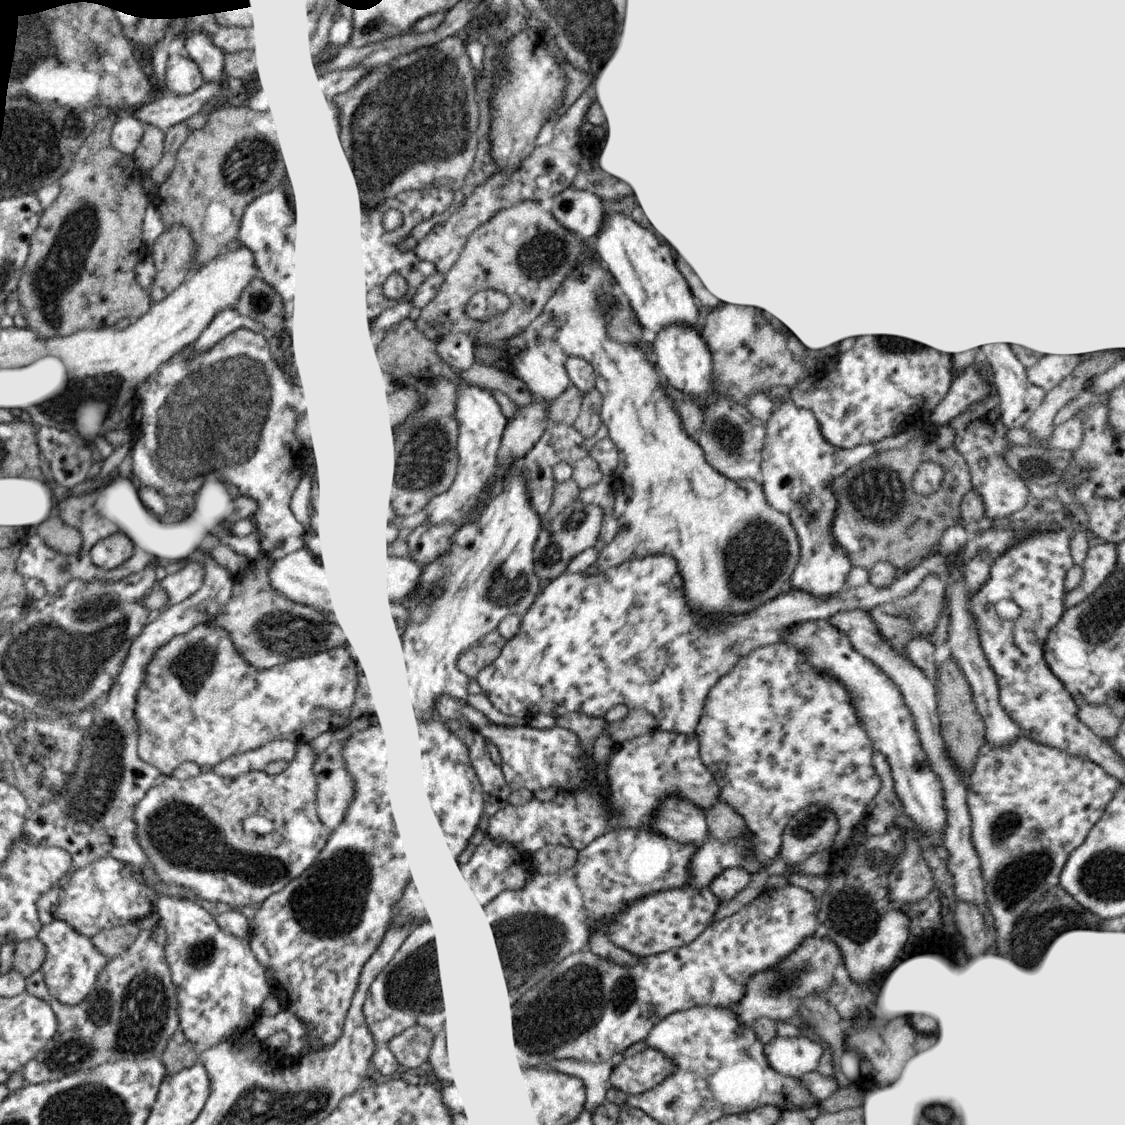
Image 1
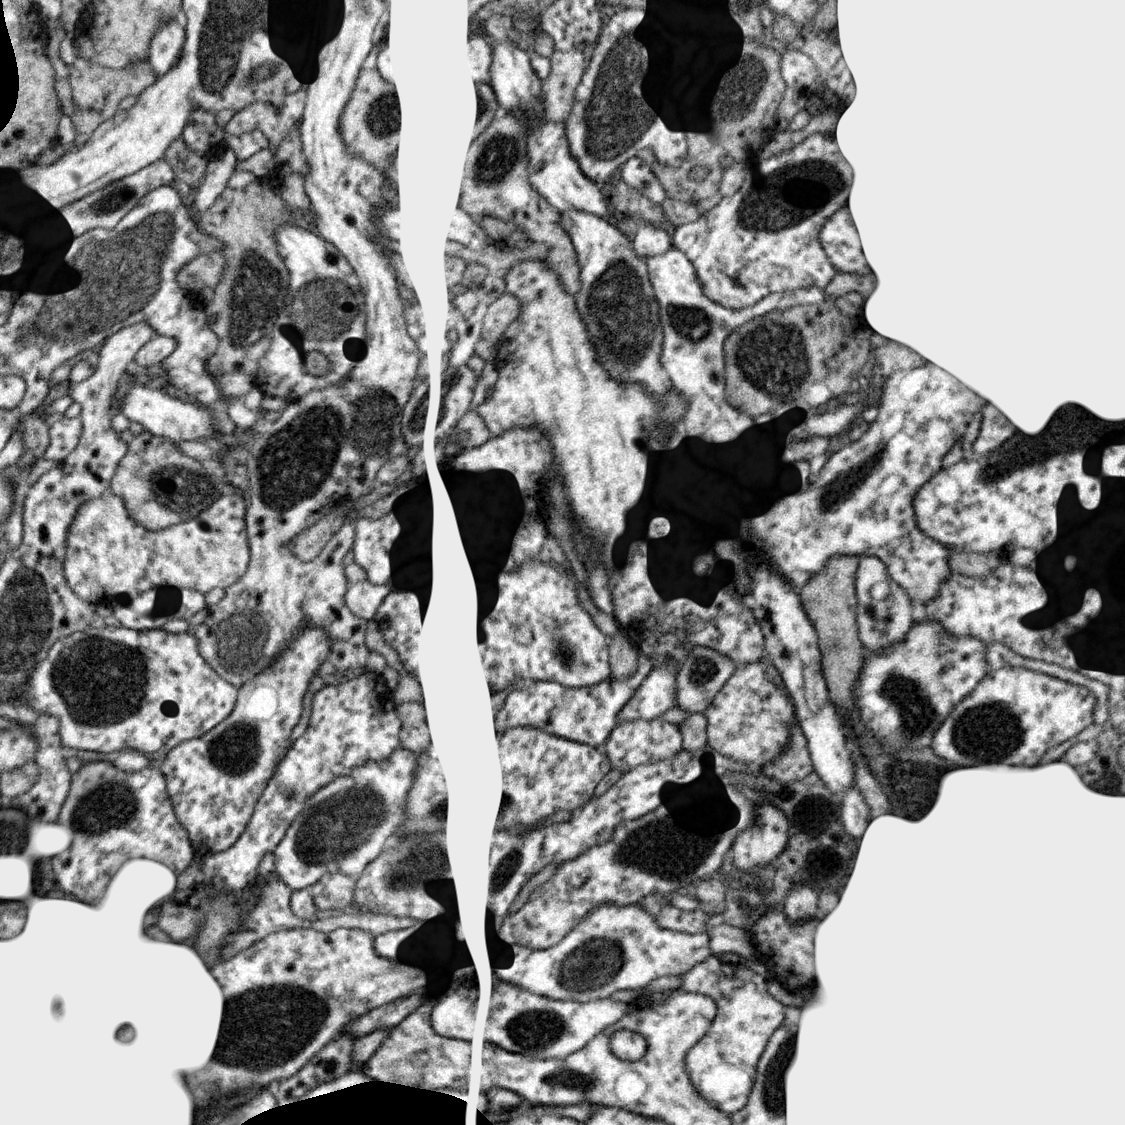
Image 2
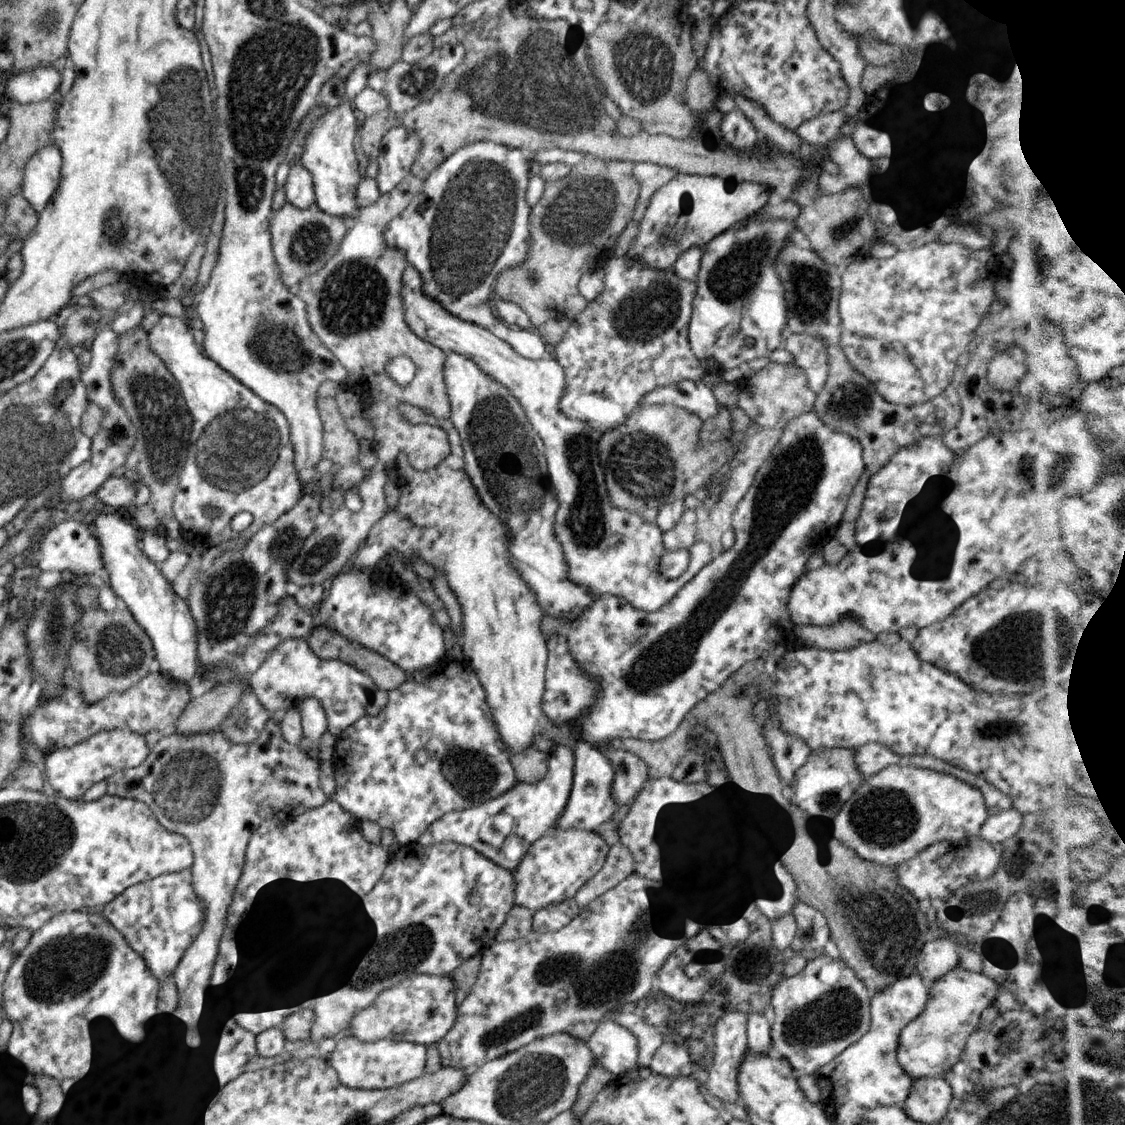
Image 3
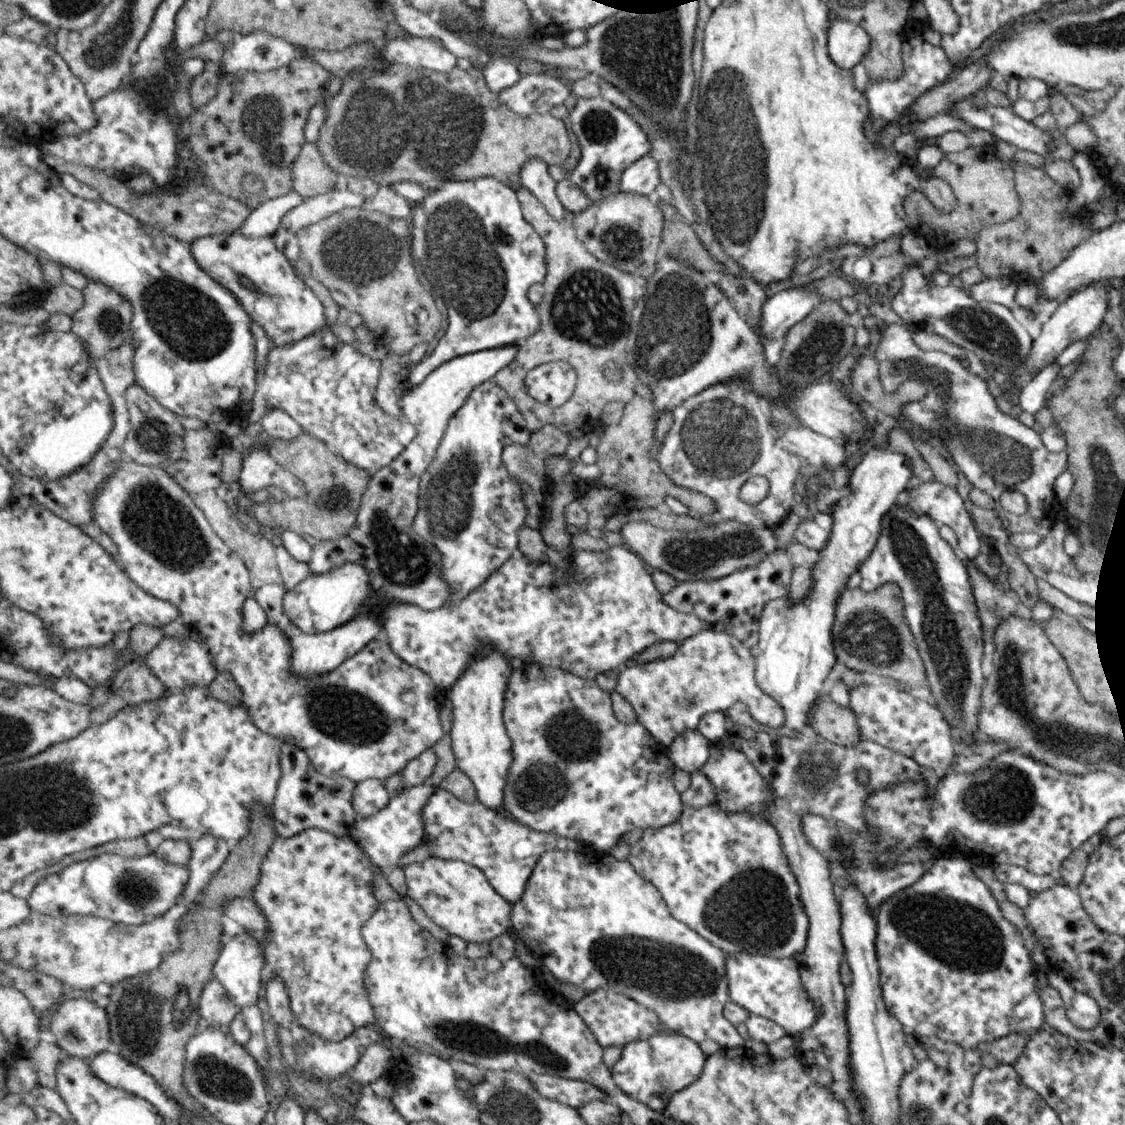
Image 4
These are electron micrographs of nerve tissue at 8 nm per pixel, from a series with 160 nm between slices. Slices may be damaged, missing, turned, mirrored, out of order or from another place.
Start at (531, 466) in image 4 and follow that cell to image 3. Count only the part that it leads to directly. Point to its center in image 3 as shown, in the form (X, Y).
(439, 520)

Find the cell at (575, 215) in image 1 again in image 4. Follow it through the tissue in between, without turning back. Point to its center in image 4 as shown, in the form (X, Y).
(641, 178)

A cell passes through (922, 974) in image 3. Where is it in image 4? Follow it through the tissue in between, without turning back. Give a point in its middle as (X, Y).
(82, 1029)

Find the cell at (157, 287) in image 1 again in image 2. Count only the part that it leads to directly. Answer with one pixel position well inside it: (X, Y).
(97, 91)

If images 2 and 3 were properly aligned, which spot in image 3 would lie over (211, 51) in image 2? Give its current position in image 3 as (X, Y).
(103, 202)

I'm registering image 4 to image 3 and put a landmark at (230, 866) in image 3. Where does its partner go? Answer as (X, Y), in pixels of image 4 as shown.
(786, 852)

